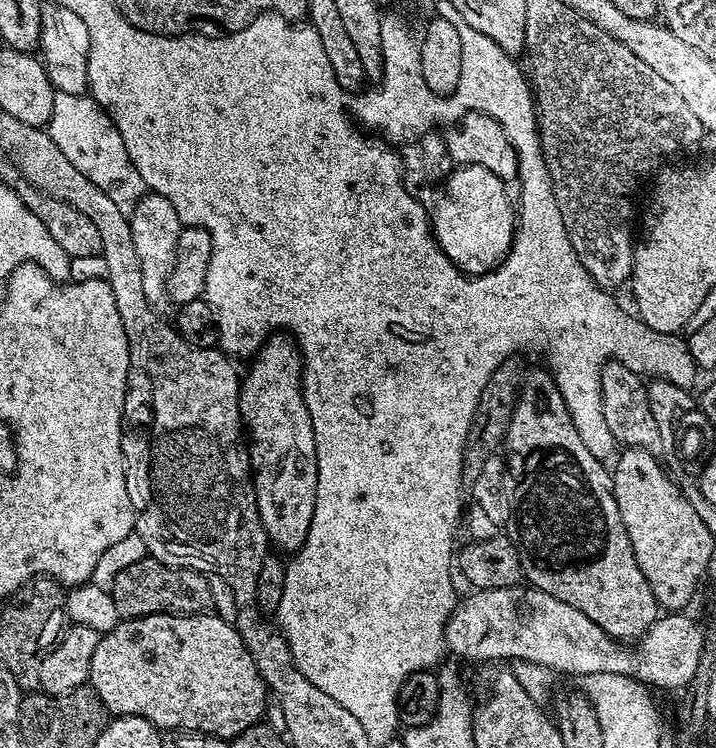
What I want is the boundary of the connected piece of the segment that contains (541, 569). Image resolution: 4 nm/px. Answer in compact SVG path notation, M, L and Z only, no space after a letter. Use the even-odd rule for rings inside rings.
M540 368L534 369L533 372L532 369L525 371L524 381L514 406L514 418L510 418L508 432L502 441L502 452L506 457L510 536L521 551L520 565L524 571L524 580L546 594L554 594L554 598L566 602L566 606L574 606L574 610L582 610L582 614L586 614L590 622L598 622L598 626L602 626L604 633L607 636L613 636L618 642L635 642L645 636L650 626L658 619L658 605L650 590L650 582L646 582L646 578L642 578L642 570L638 570L638 562L634 558L634 550L630 546L630 538L626 534L626 526L622 522L618 502L614 498L612 473L606 467L605 461L590 454L585 443L582 442L582 437L570 418L570 410L567 409L567 404L560 393L560 385L557 384L555 375L551 371L543 372Z

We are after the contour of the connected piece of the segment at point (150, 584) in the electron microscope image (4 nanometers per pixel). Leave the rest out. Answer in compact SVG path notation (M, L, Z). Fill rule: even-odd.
M151 554L123 569L114 579L111 593L114 606L118 606L121 620L136 620L140 616L154 614L199 616L207 613L212 607L211 590L205 573L175 564L163 564L159 558Z

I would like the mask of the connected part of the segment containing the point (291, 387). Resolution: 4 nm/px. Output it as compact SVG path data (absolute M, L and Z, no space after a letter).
M273 334L264 341L260 351L251 357L248 373L240 381L240 422L246 433L246 451L252 466L252 485L256 491L258 514L268 535L268 543L281 553L295 554L306 542L310 518L314 518L314 502L318 486L318 462L314 426L304 401L302 357L296 341L288 334Z

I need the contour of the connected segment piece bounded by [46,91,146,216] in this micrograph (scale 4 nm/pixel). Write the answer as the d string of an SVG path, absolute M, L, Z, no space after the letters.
M57 92L54 94L54 114L46 126L46 131L52 137L52 141L70 158L70 163L102 194L106 194L122 210L122 214L131 216L134 206L146 194L142 174L130 162L130 154L126 154L126 142L122 142L122 134L118 134L118 126L108 117L104 108L91 94L79 96L78 94L66 94Z

